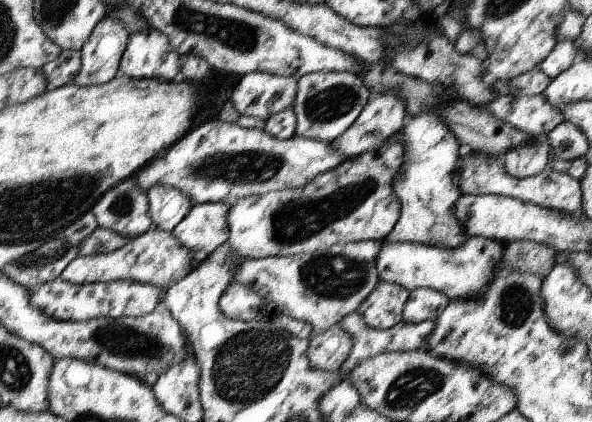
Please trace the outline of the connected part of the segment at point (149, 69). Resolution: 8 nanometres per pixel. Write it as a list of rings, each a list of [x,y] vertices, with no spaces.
[[[150,27],[129,36],[128,48],[120,60],[120,73],[138,80],[162,76],[162,80],[176,81],[182,66],[181,60],[162,32]]]

